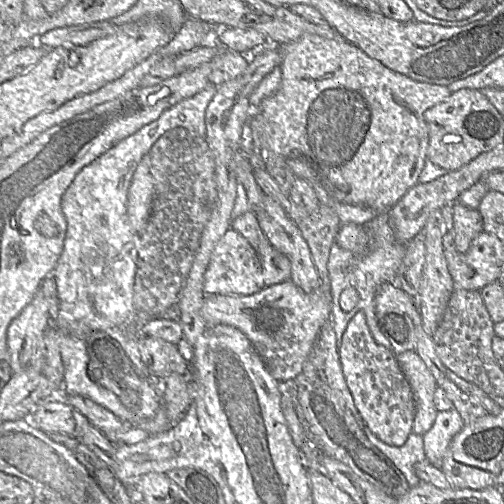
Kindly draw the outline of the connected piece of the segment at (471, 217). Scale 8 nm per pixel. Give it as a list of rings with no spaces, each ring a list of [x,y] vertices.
[[[459,202],[453,204],[454,246],[464,253],[472,240],[482,231],[483,219],[477,209],[471,209]]]

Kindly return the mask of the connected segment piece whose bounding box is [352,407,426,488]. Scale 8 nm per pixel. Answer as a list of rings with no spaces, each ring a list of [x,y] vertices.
[[[352,407],[359,425],[369,441],[386,455],[405,476],[409,488],[418,485],[421,480],[415,473],[415,465],[426,459],[424,452],[423,437],[411,432],[401,446],[390,446],[377,438],[367,427],[356,407]]]

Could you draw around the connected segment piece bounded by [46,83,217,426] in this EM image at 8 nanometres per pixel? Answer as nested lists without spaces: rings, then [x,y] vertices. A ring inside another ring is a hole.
[[[210,83],[202,91],[179,101],[166,109],[156,120],[119,141],[79,171],[61,200],[67,232],[61,257],[52,272],[57,287],[59,311],[55,321],[50,318],[46,333],[56,332],[58,352],[64,369],[63,393],[90,398],[111,411],[127,426],[136,426],[152,418],[162,405],[162,381],[151,378],[139,350],[142,331],[139,331],[139,323],[136,323],[136,315],[139,312],[134,307],[134,285],[135,264],[137,255],[139,257],[141,240],[140,233],[133,228],[128,216],[128,191],[138,165],[143,157],[148,156],[155,186],[148,231],[171,227],[170,218],[174,218],[175,212],[172,210],[176,207],[178,199],[174,196],[177,188],[171,174],[171,169],[176,165],[171,154],[169,130],[182,127],[196,136],[205,138],[206,110],[216,91],[217,86]]]

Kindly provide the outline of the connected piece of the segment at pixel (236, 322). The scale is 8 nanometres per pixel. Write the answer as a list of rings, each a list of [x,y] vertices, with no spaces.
[[[321,279],[320,287],[312,293],[305,293],[292,280],[287,280],[280,284],[265,286],[251,295],[207,295],[203,301],[201,315],[206,328],[224,324],[243,332],[264,362],[269,373],[278,382],[285,382],[294,380],[301,372],[303,364],[315,344],[321,326],[331,319],[331,306],[331,291],[323,290]]]

